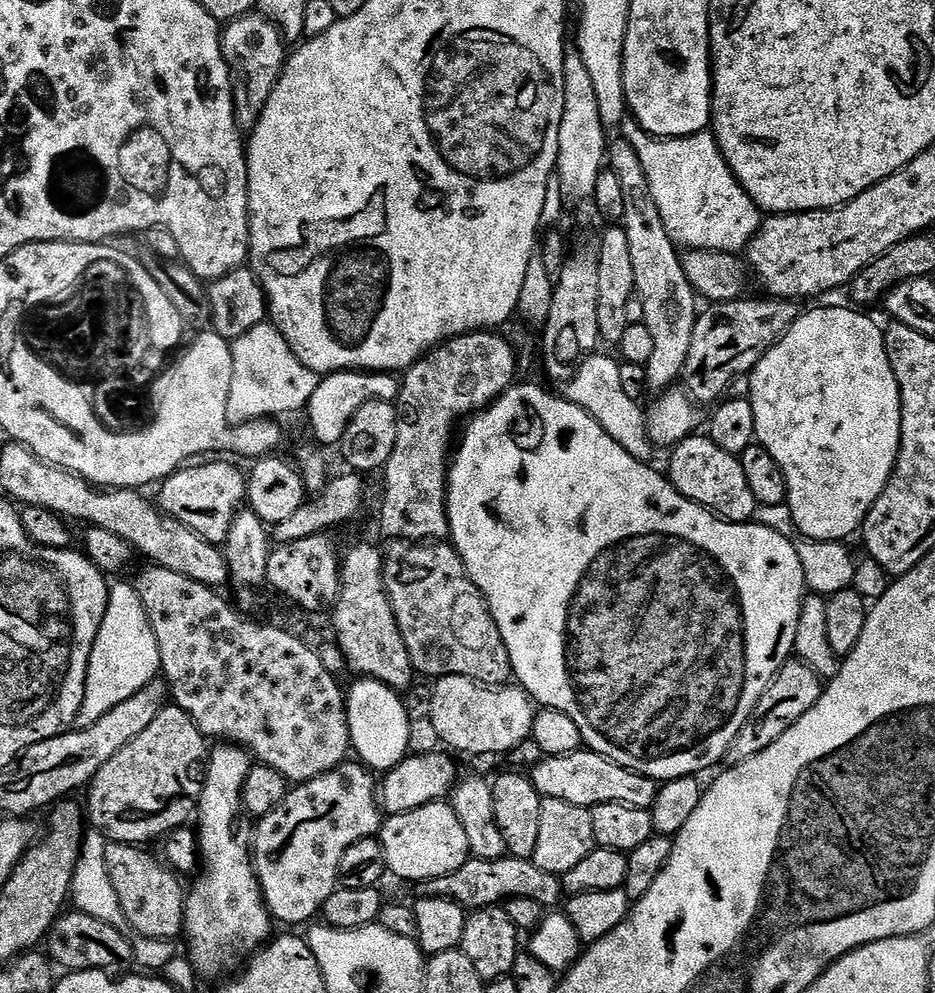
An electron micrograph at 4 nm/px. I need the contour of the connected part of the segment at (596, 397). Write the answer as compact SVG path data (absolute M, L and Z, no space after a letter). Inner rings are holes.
M585 362L580 365L576 376L566 385L566 398L571 404L577 404L579 408L586 410L586 414L590 414L590 418L594 418L594 422L598 422L598 426L602 426L602 430L606 430L606 434L610 434L610 438L614 438L614 442L618 442L618 446L626 450L626 454L645 462L651 461L654 445L648 436L645 409L630 406L626 389L622 386L622 378L618 374L604 376L603 366L592 363Z

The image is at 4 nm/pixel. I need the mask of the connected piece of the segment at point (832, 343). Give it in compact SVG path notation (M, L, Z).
M855 307L848 308L812 308L801 311L799 318L784 332L781 340L777 340L775 346L752 369L747 377L747 395L754 406L754 426L756 427L756 440L778 462L782 474L786 478L788 487L787 506L794 518L796 528L804 536L811 540L847 541L847 536L852 536L861 531L864 520L868 517L868 511L878 502L882 490L888 485L892 477L892 471L896 465L896 459L900 453L900 423L902 422L902 410L900 409L900 387L898 378L894 378L894 370L890 366L890 358L886 354L886 342L884 341L884 328L876 325L868 316L863 316L863 311Z

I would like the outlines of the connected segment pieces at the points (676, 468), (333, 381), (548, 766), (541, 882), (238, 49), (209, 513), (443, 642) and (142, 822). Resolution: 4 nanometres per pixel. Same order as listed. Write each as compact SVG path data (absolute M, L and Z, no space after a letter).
M706 434L688 436L671 449L670 455L672 461L666 467L666 475L686 499L732 524L747 524L755 517L758 505L746 483L739 456L722 450Z
M349 370L334 372L321 379L318 390L314 390L314 398L310 398L306 409L306 417L312 426L315 443L339 445L341 438L346 434L346 426L350 418L354 418L358 406L366 406L371 400L395 401L400 395L400 380L395 375L386 372L361 372Z
M591 750L571 752L565 756L545 756L542 762L538 762L538 766L531 768L530 775L540 797L562 798L562 802L570 802L589 810L606 802L651 809L658 789L657 781L649 776L626 770Z
M506 855L501 860L477 860L469 858L454 874L423 881L419 885L421 897L437 896L458 902L465 910L495 908L509 900L530 898L546 910L556 910L565 899L564 881L555 872L547 872L531 860Z
M249 14L237 20L227 21L220 45L226 66L232 75L232 101L236 107L236 122L241 129L251 130L258 122L284 69L286 41L267 17Z
M213 462L208 466L195 467L194 470L181 468L163 481L158 491L158 507L161 512L182 522L182 526L194 530L194 534L206 542L220 546L230 534L236 513L245 507L246 476L232 464Z
M392 542L384 556L384 585L386 586L386 594L390 598L390 606L394 610L394 618L398 622L398 630L402 630L402 642L406 642L406 650L410 654L410 662L413 669L417 673L420 672L424 676L432 676L431 678L439 678L442 676L461 676L462 678L470 678L476 684L487 684L489 686L504 686L513 679L512 663L510 662L510 654L506 650L506 642L502 642L502 634L498 630L498 626L494 622L494 618L488 609L486 598L478 590L478 586L474 586L474 582L468 576L466 566L462 562L462 558L456 553L455 548L448 542Z
M165 706L158 718L154 718L154 722L150 722L150 726L146 726L146 730L138 734L138 738L134 738L134 742L122 746L122 750L118 750L118 754L114 754L114 758L110 758L110 762L106 762L106 766L102 766L98 774L94 774L92 783L86 788L87 823L111 843L137 846L148 846L151 840L159 841L167 837L169 832L185 827L196 815L204 789L209 755L209 741L200 733L190 714L175 706Z

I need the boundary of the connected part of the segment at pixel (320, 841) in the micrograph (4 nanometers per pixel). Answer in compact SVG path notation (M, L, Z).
M345 762L339 764L334 770L330 770L326 774L322 774L318 778L306 781L305 784L295 785L289 791L289 794L273 812L259 817L258 823L254 828L252 838L252 851L254 853L254 863L256 866L256 877L260 880L260 890L264 894L264 902L268 905L269 913L273 921L284 924L304 924L307 925L312 915L319 913L323 909L326 898L330 898L330 894L338 887L338 862L342 862L342 854L346 854L346 850L350 850L350 846L354 846L354 842L358 842L362 838L370 838L376 836L382 827L382 813L378 803L378 784L374 779L373 773L365 768L359 762Z

